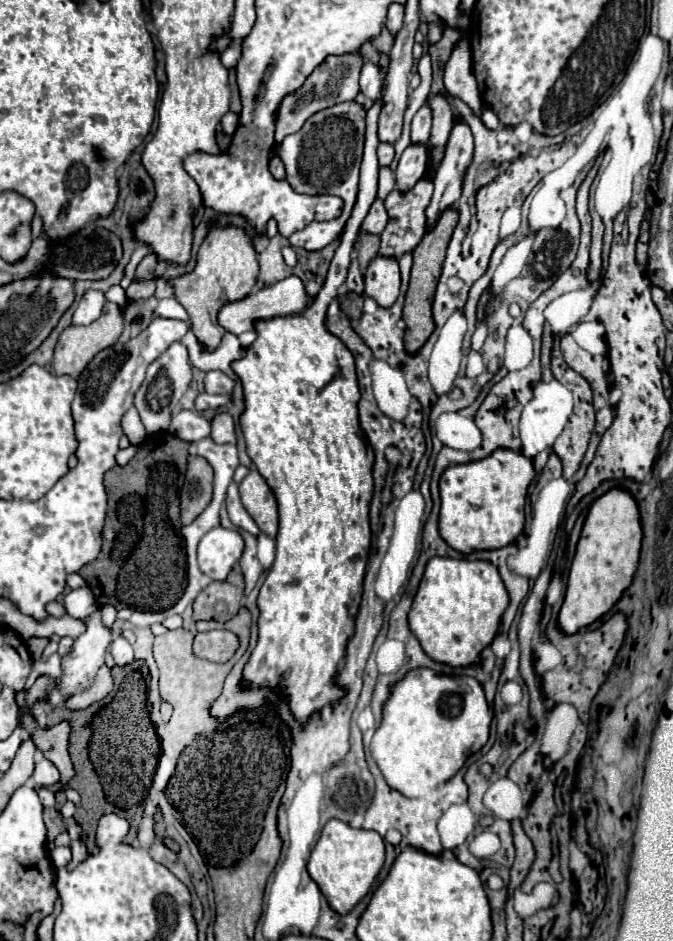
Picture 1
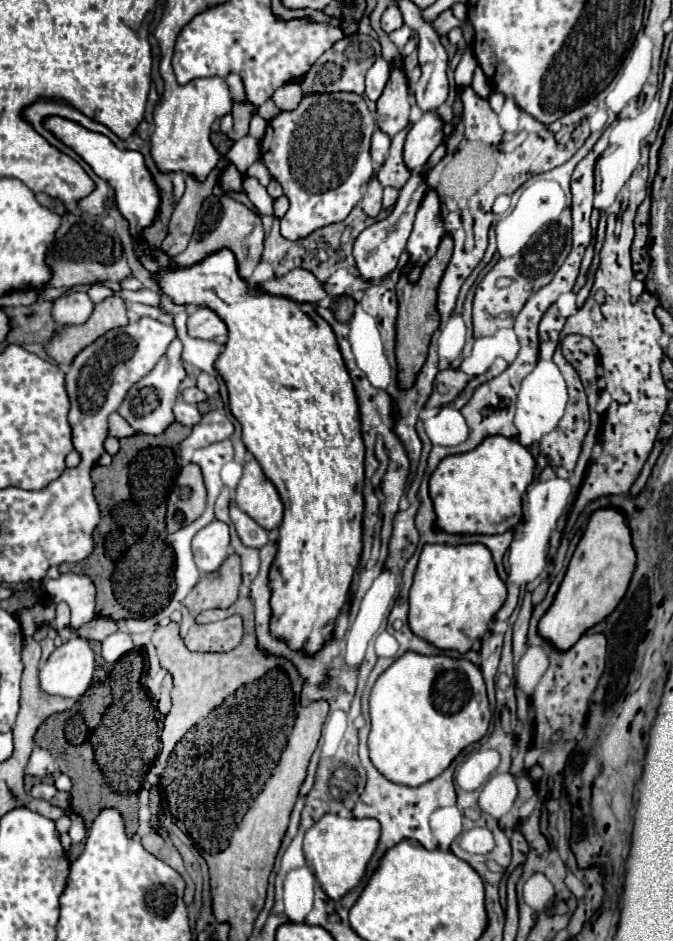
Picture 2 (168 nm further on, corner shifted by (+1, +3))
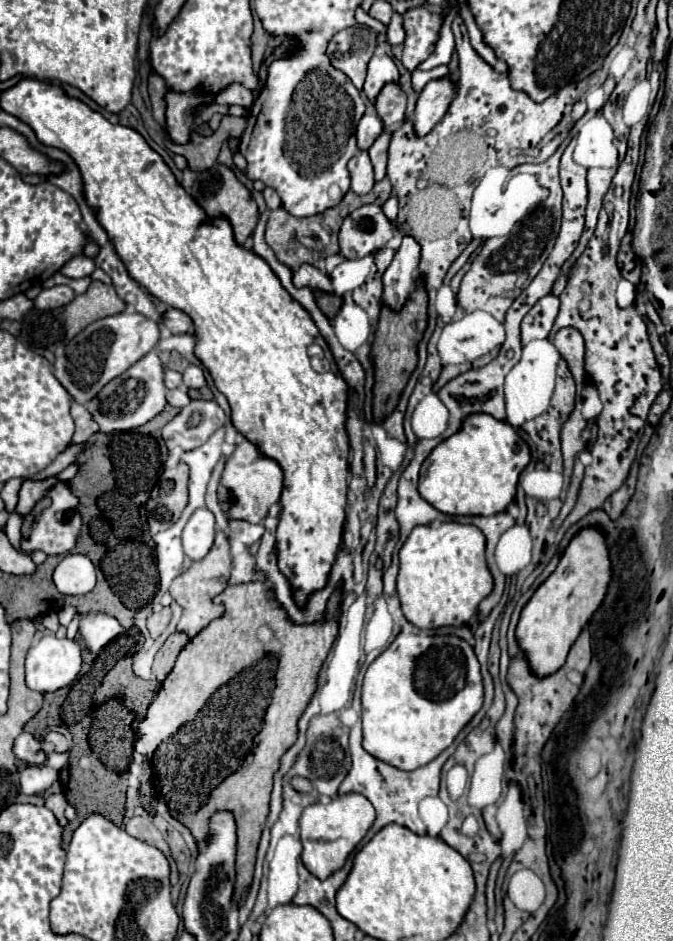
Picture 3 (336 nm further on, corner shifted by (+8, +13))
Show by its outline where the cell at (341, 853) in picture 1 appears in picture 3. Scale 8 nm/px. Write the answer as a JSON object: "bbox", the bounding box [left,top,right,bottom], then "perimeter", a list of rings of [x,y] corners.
{"bbox":[299,793,375,875],"perimeter":[[[345,793],[337,795],[331,799],[327,805],[325,803],[313,803],[305,807],[299,827],[301,827],[301,843],[303,843],[303,853],[301,861],[313,875],[329,875],[329,871],[337,871],[337,867],[343,867],[347,855],[355,849],[355,845],[365,837],[365,833],[371,829],[375,821],[375,809],[371,801],[361,795],[361,793]]]}

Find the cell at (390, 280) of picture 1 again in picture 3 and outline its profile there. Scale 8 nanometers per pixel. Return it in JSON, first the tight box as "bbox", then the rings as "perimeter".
{"bbox":[339,205,397,259],"perimeter":[[[361,205],[349,213],[339,229],[339,253],[345,259],[361,259],[379,251],[397,231],[379,205]]]}

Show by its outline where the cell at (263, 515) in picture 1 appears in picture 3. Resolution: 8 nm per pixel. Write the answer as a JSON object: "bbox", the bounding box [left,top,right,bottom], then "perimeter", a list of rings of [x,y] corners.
{"bbox":[219,439,283,523],"perimeter":[[[243,439],[233,455],[227,459],[221,485],[219,485],[219,503],[223,509],[223,515],[227,519],[237,521],[249,521],[249,523],[261,523],[273,503],[279,501],[283,489],[283,471],[277,461],[265,457],[251,441]]]}

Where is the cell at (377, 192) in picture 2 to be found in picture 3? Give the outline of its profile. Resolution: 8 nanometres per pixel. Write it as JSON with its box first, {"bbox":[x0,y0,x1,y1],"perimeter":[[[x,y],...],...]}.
{"bbox":[347,151,375,195],"perimeter":[[[359,151],[355,157],[351,157],[347,163],[347,169],[351,175],[351,189],[357,191],[359,195],[369,193],[375,179],[373,179],[373,165],[369,161],[367,151]]]}

